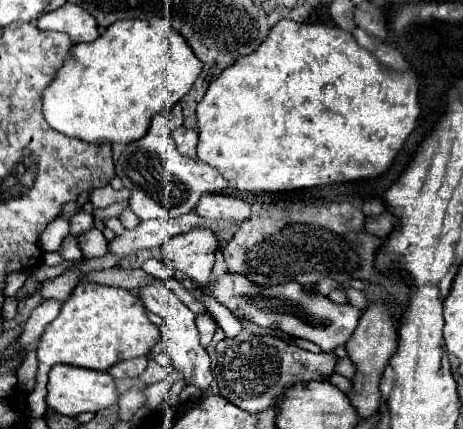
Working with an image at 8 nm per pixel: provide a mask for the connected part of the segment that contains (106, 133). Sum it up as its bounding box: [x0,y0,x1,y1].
[42,17,202,143]

